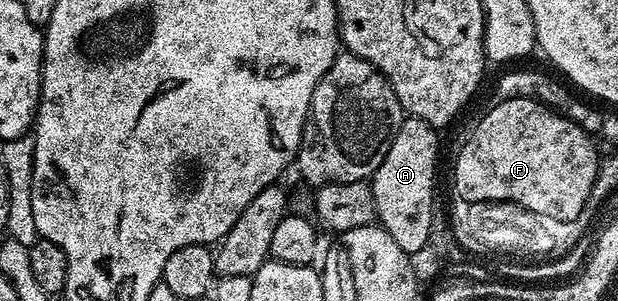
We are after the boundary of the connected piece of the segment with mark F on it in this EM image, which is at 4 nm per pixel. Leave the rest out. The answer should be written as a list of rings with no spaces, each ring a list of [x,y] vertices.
[[[531,97],[497,101],[494,106],[474,127],[469,142],[462,147],[457,157],[457,166],[453,169],[453,185],[458,195],[465,203],[513,202],[544,219],[576,222],[577,216],[585,212],[585,204],[597,178],[599,149],[594,138],[562,113]]]

